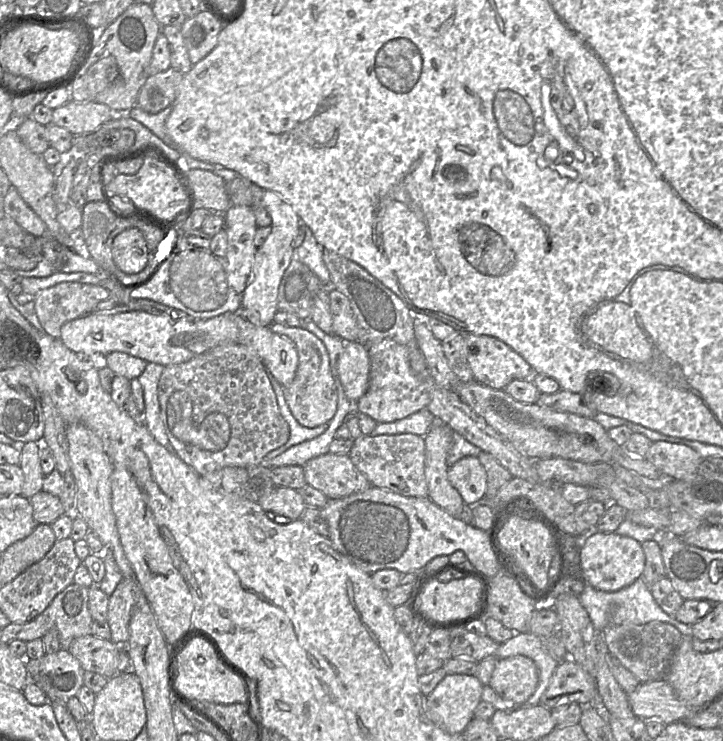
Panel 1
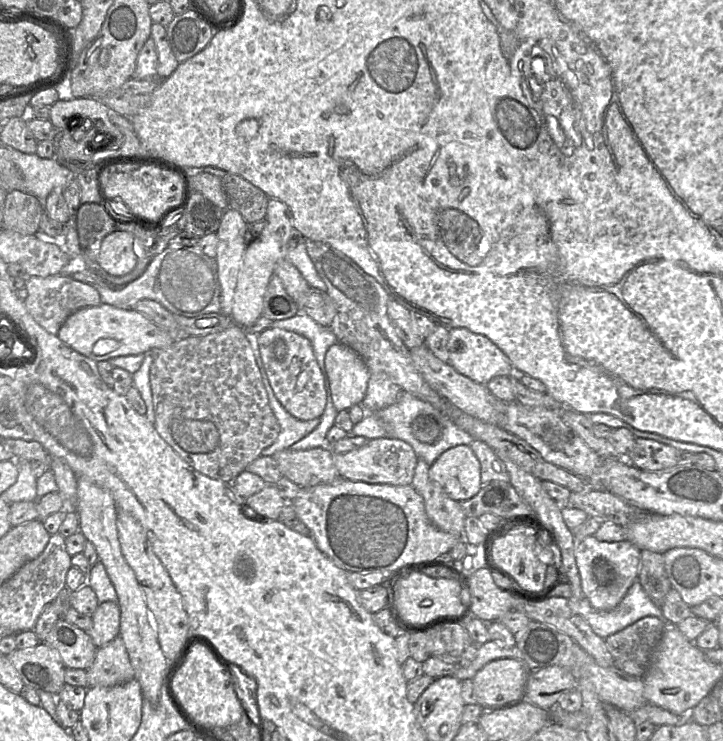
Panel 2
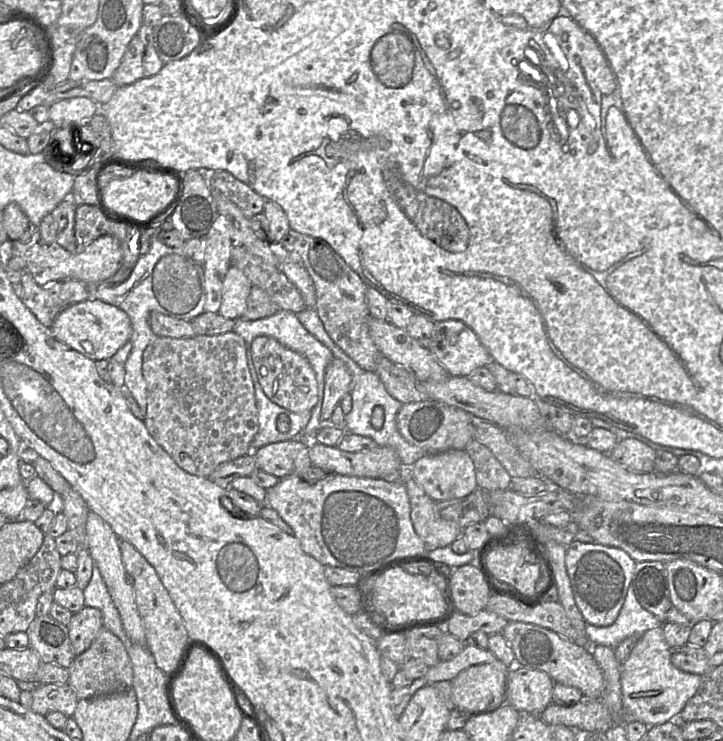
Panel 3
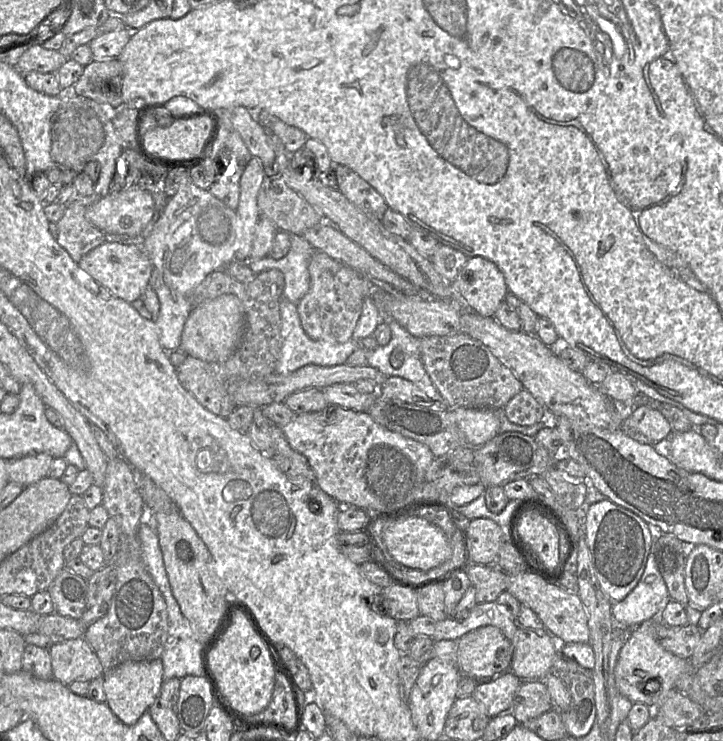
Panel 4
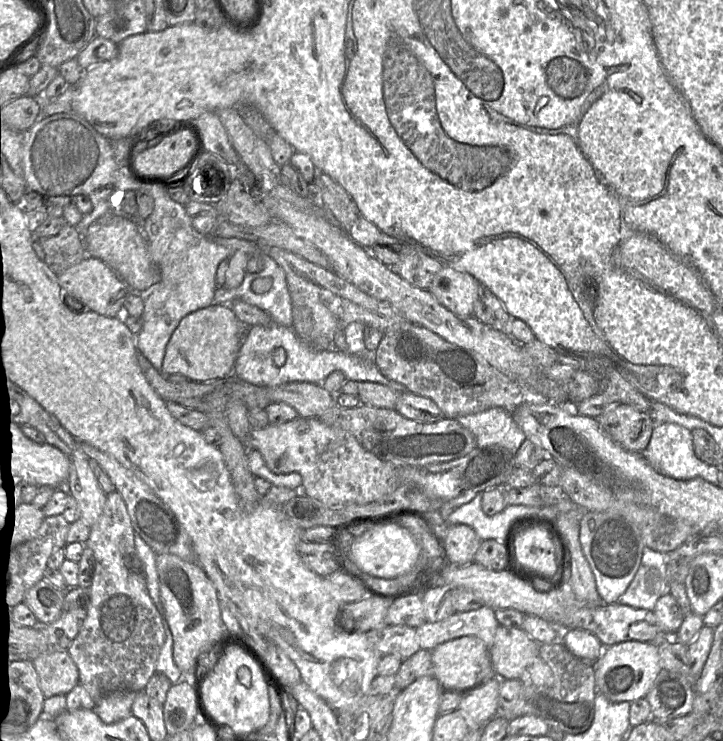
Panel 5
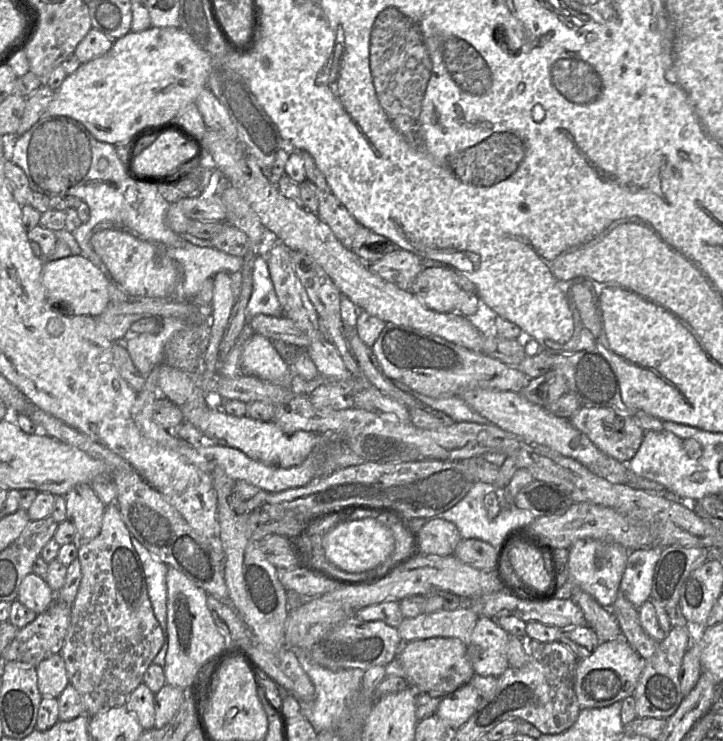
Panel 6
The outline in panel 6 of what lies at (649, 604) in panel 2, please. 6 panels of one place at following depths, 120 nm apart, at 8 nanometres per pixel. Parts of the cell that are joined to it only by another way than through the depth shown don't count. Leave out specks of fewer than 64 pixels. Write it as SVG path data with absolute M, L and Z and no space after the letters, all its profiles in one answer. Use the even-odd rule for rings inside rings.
M651 546L630 551L628 554L620 593L636 608L651 598L654 570L662 551L660 546Z

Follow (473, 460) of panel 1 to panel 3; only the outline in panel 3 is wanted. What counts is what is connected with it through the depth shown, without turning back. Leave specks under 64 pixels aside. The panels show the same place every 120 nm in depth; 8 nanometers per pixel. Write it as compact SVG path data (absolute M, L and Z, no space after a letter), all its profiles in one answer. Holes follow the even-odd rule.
M465 450L420 458L411 466L411 478L434 501L464 498L478 489L474 464Z

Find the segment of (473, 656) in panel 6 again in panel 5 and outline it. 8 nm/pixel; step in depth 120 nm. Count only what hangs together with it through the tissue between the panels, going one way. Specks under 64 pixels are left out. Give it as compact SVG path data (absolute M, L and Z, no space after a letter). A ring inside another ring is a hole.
M499 625L495 632L494 642L489 647L495 675L503 680L524 679L526 668L539 655L539 645L521 628Z

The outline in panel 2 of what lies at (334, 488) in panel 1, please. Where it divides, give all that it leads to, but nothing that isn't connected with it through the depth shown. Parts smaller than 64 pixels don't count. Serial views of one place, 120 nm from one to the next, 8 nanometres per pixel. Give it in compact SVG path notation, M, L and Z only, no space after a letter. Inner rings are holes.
M325 446L298 451L287 448L271 457L278 463L283 477L307 488L341 479L332 454L329 446Z

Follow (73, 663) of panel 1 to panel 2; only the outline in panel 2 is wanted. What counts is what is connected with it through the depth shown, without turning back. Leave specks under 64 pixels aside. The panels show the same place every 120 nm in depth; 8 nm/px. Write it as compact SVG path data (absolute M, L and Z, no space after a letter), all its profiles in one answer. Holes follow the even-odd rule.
M46 643L30 649L16 649L6 655L25 686L57 696L66 684L65 665L59 652Z

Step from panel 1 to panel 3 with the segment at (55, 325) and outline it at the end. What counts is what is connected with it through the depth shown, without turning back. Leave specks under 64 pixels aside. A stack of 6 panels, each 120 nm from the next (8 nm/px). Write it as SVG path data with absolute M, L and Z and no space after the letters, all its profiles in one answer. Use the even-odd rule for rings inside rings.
M25 272L20 284L23 288L22 302L48 328L64 308L91 297L87 286L73 279L39 285L29 272Z

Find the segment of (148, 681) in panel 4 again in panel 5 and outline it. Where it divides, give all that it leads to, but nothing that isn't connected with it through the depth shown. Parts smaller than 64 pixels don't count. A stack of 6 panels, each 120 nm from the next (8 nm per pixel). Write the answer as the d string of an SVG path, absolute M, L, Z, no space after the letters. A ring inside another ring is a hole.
M119 690L103 695L94 707L95 713L106 724L117 723L132 716L132 705L137 692Z

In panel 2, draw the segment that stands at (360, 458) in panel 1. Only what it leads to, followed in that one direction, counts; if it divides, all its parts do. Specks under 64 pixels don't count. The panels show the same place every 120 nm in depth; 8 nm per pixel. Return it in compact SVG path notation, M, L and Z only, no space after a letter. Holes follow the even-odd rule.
M392 438L368 440L361 448L344 453L332 454L334 465L341 478L368 484L411 486L418 458L406 442Z

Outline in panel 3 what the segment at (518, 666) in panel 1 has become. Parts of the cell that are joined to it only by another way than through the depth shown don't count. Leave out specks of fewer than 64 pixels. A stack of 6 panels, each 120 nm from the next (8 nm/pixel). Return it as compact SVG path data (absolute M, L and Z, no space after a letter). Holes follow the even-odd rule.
M500 660L482 663L462 670L451 682L452 707L468 714L494 710L501 699L504 685L507 685L509 667Z

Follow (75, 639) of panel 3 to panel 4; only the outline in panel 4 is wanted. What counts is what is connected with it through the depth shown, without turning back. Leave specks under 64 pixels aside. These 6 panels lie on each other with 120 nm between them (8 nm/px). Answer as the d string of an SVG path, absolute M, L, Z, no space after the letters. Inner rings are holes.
M51 613L41 616L38 621L38 629L24 637L26 644L47 648L51 644L83 637L87 628L79 619L61 616Z

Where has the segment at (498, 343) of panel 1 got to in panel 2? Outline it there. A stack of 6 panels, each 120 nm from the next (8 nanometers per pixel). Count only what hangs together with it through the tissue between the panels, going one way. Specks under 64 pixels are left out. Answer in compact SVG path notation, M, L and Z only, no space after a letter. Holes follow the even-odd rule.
M459 327L449 329L448 364L472 381L485 385L493 377L511 376L513 365L485 335Z

